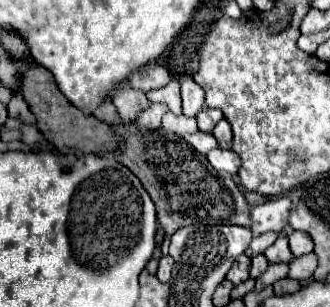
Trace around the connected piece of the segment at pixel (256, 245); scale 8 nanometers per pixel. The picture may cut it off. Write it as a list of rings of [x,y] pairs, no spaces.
[[[266,232],[266,234],[262,234],[262,236],[256,236],[252,242],[250,242],[250,246],[248,246],[248,250],[246,250],[246,256],[248,258],[252,258],[252,256],[256,256],[256,254],[262,254],[268,246],[272,246],[272,242],[278,238],[278,234],[274,234],[274,232]]]

